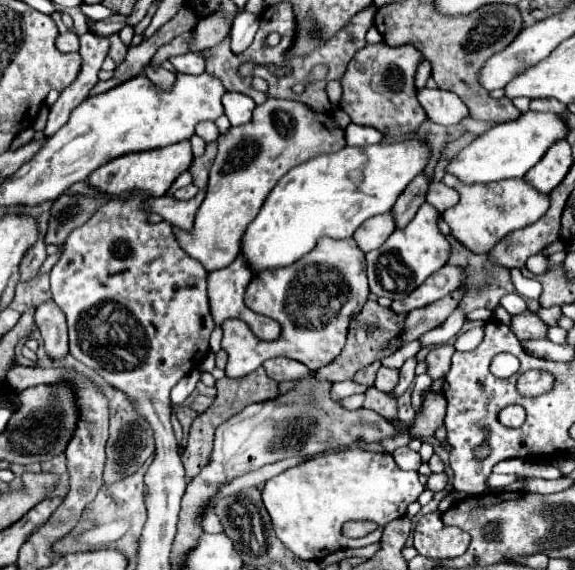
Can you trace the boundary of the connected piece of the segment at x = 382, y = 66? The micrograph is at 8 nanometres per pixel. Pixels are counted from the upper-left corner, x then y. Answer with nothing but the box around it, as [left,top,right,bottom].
[340,42,426,138]

